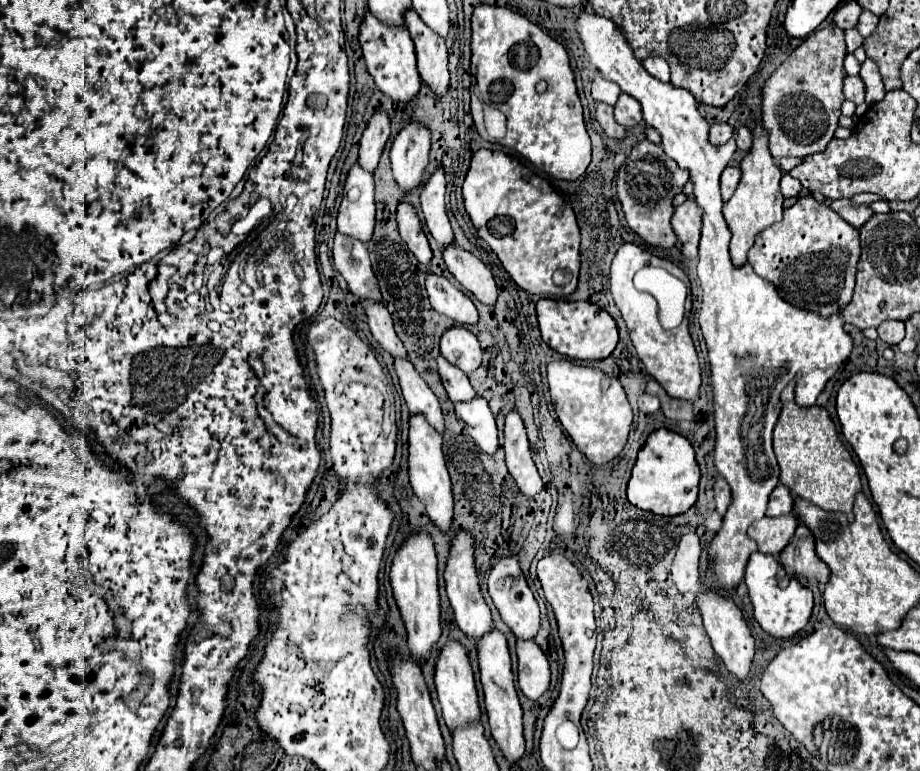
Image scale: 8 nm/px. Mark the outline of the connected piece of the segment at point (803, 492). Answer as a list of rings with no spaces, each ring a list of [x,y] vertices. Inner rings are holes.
[[[796,380],[782,390],[782,410],[774,426],[774,454],[780,466],[780,482],[790,488],[792,494],[806,498],[824,510],[844,512],[852,520],[854,496],[862,488],[858,466],[842,444],[828,410],[822,406],[798,406],[794,402],[794,386]]]

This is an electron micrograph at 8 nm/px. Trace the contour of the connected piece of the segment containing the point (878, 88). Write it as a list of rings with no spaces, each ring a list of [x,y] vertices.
[[[866,60],[866,62],[862,64],[860,78],[864,80],[864,86],[866,86],[866,104],[880,102],[880,100],[884,98],[886,90],[884,90],[882,76],[880,76],[880,72],[878,72],[878,66],[876,66],[872,60]]]

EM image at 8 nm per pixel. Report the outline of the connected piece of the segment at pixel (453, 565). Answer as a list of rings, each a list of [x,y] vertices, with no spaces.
[[[460,528],[450,542],[450,556],[446,560],[444,582],[446,582],[446,594],[454,610],[456,624],[460,626],[462,632],[466,632],[466,636],[472,642],[480,640],[480,636],[484,636],[484,632],[492,628],[492,618],[490,618],[490,608],[486,606],[480,586],[478,586],[478,576],[476,576],[476,566],[474,566],[474,538],[464,528]]]

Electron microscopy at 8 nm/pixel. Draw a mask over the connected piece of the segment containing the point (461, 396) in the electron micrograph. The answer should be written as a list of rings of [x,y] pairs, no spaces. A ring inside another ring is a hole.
[[[438,354],[436,362],[438,362],[438,372],[440,372],[440,378],[444,382],[444,388],[446,388],[452,402],[470,400],[476,396],[474,388],[468,382],[468,376],[460,368],[450,364],[442,354]]]

